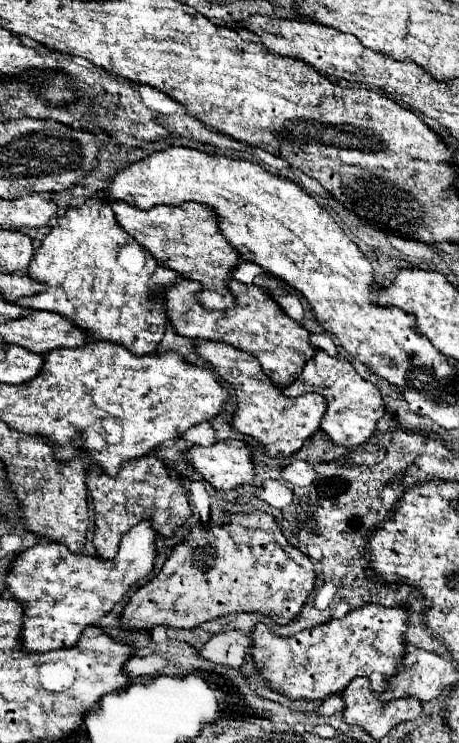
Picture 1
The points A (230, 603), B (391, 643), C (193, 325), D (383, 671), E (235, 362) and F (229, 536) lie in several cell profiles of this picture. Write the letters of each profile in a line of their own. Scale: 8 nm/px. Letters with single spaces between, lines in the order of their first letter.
A F
B D
C
E

